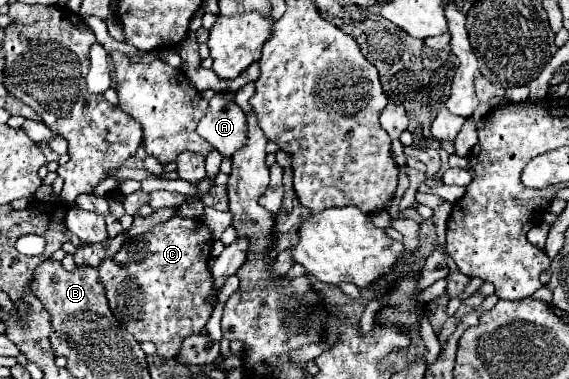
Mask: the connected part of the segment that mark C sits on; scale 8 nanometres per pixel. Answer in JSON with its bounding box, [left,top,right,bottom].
[97,216,213,358]

